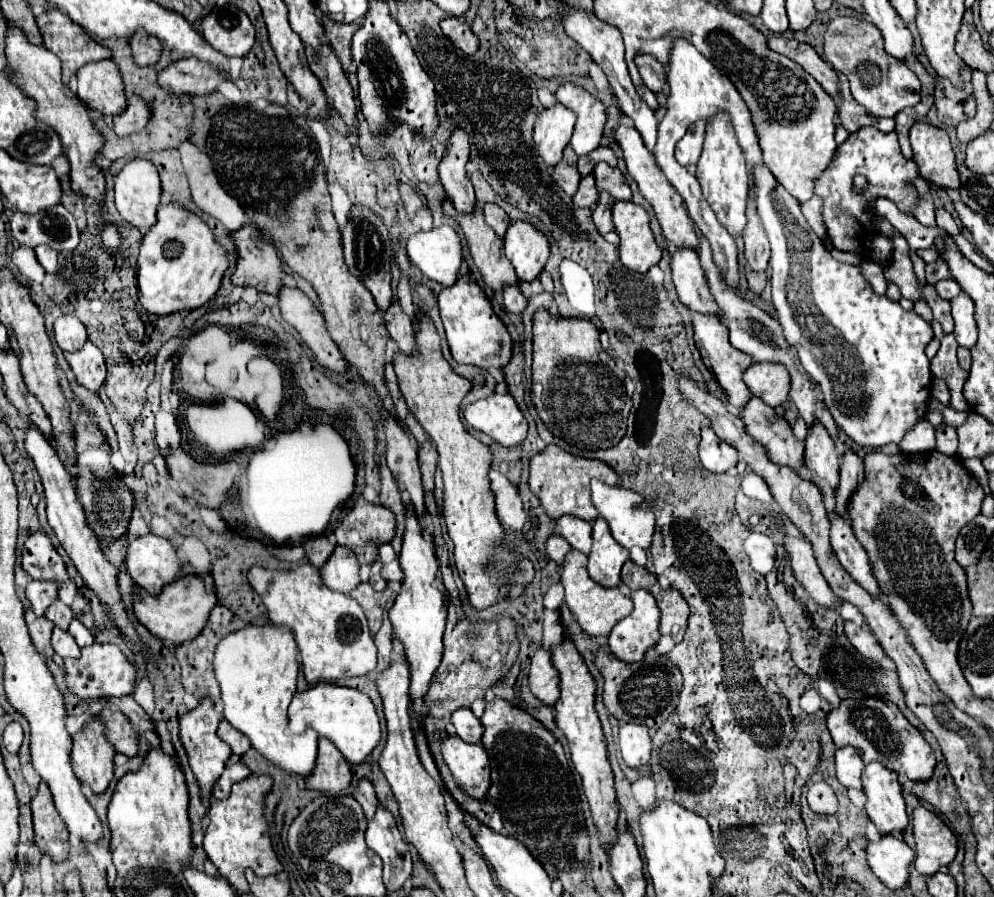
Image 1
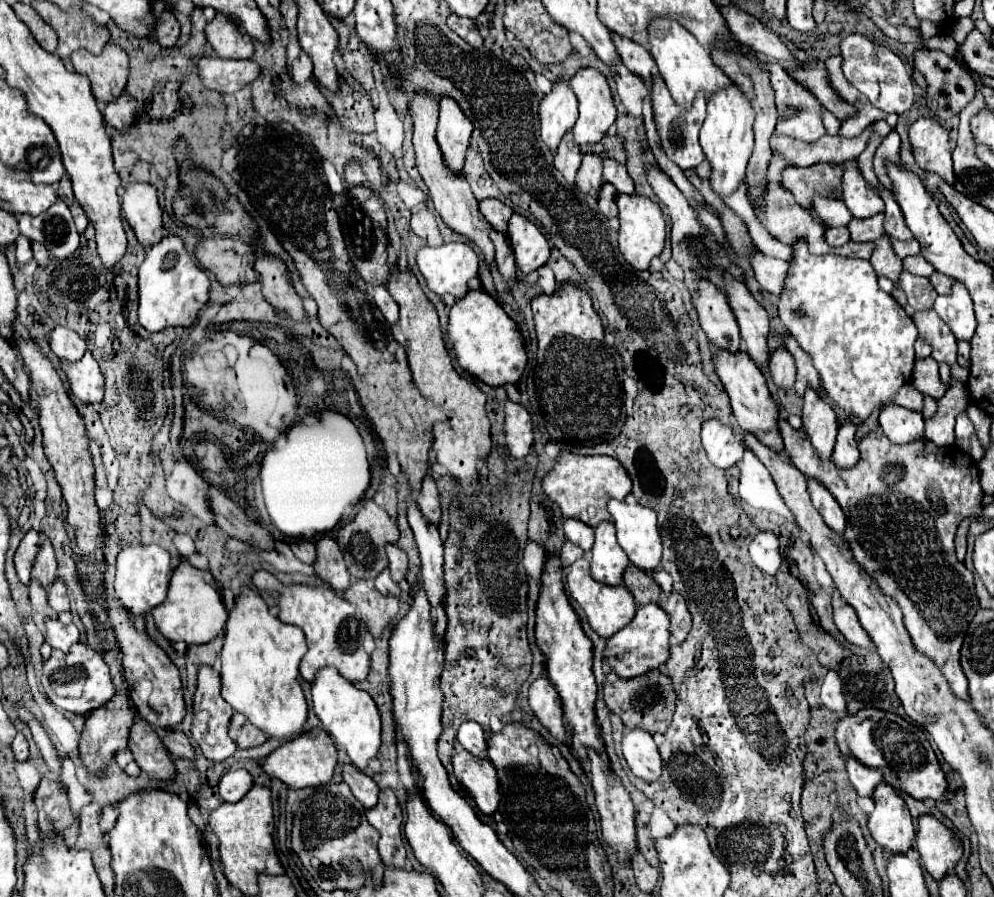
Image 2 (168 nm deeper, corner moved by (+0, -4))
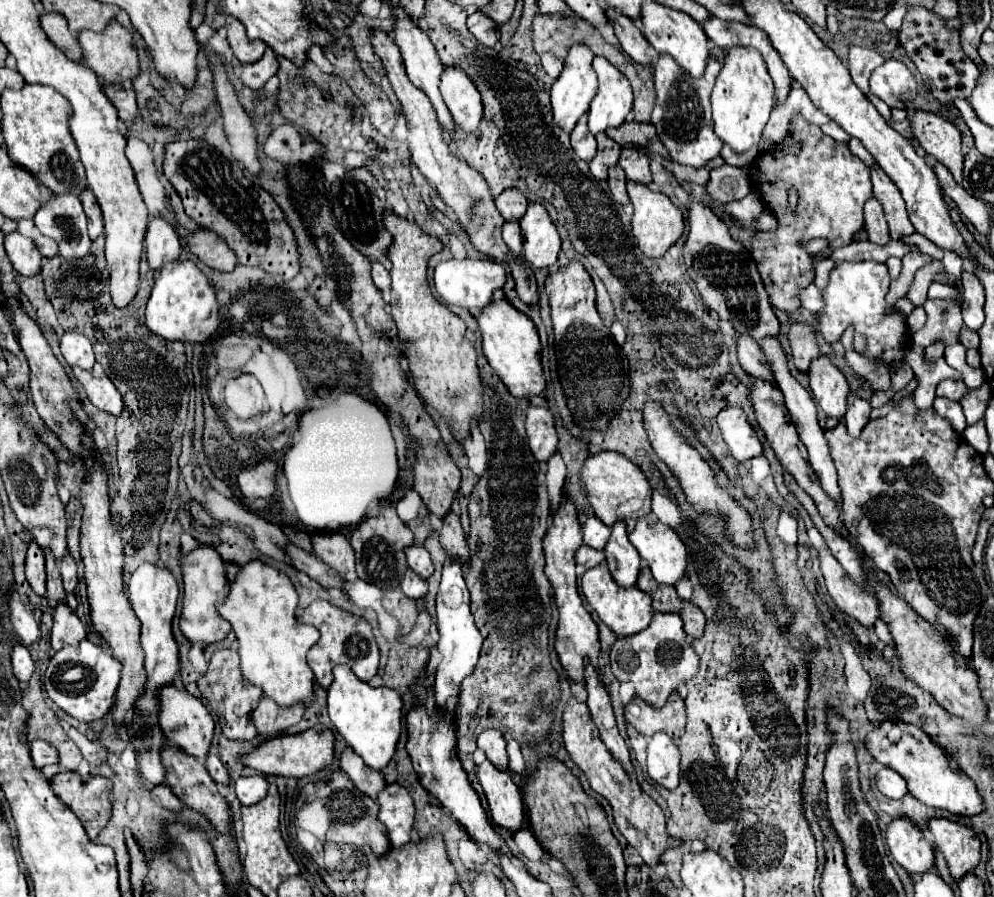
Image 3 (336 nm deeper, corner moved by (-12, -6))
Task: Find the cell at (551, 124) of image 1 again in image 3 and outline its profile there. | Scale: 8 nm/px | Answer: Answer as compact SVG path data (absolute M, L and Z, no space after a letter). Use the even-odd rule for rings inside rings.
M573 45L569 49L569 55L565 59L565 67L563 67L559 79L551 87L553 119L567 133L571 133L573 127L575 127L575 123L579 121L579 117L589 111L589 103L591 103L591 99L597 93L597 75L595 75L595 71L591 67L593 57L595 55L591 53L591 49L587 45Z

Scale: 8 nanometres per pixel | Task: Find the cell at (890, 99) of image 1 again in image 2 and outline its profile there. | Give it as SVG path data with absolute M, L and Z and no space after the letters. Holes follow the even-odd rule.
M853 33L845 35L841 43L841 55L843 55L843 73L849 79L853 87L857 87L863 95L869 97L869 101L885 111L901 115L913 105L913 81L901 61L899 55L889 51L887 47L881 47L873 41L869 41L865 35Z

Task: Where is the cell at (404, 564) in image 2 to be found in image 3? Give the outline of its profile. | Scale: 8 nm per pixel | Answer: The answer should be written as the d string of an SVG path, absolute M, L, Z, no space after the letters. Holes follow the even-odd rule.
M413 545L413 547L405 549L405 555L407 555L409 567L411 567L417 575L421 575L421 579L429 579L429 577L431 577L431 573L433 573L433 563L431 563L431 559L429 559L429 553L427 553L423 547Z

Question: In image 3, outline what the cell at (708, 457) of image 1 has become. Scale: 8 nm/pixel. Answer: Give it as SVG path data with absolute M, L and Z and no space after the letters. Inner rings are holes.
M739 407L723 409L717 415L717 425L723 433L723 439L731 451L733 459L749 461L763 453L755 429L749 425L745 413Z

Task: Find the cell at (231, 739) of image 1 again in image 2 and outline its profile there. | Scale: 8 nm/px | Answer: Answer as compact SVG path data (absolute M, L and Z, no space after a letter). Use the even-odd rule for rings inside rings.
M241 713L233 715L231 727L229 727L229 735L237 741L239 749L249 749L249 747L257 747L261 743L265 743L265 733L261 733L261 729L249 725L249 721L245 721L245 717L241 717Z

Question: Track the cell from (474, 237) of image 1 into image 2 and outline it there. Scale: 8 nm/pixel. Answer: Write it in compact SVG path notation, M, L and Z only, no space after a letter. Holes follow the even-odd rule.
M415 91L411 95L411 101L409 101L409 111L411 111L411 117L413 117L413 125L415 125L413 145L415 145L415 153L417 153L417 169L419 169L419 175L421 175L421 179L425 181L425 185L429 189L429 195L435 203L435 209L439 211L439 215L443 217L447 227L451 227L455 233L461 233L467 239L471 239L481 249L481 253L485 255L485 261L491 263L493 257L495 257L495 249L493 249L493 243L489 239L491 225L479 213L477 199L473 197L473 193L469 189L469 183L465 181L463 173L449 173L449 169L445 169L445 161L441 157L441 149L439 149L437 139L435 139L437 113L439 113L437 99L431 93Z

